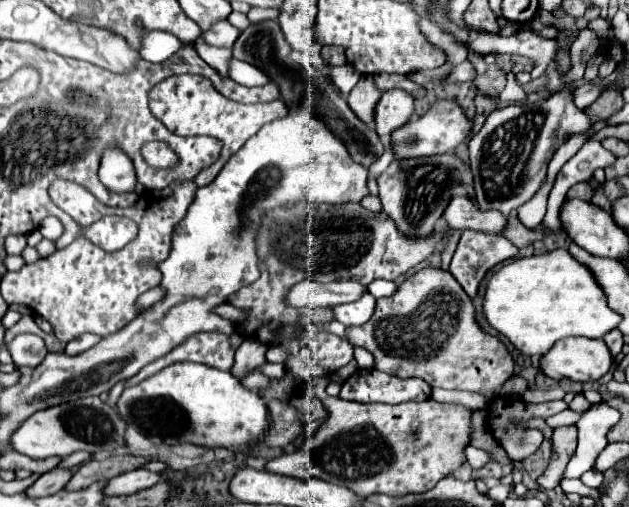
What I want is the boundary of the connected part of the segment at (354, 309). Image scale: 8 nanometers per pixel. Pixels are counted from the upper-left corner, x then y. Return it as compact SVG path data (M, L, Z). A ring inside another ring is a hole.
M369 293L369 295L365 295L363 299L359 299L355 303L333 307L333 311L335 311L337 321L341 321L349 327L357 327L357 325L363 325L371 319L371 315L375 311L375 297Z

